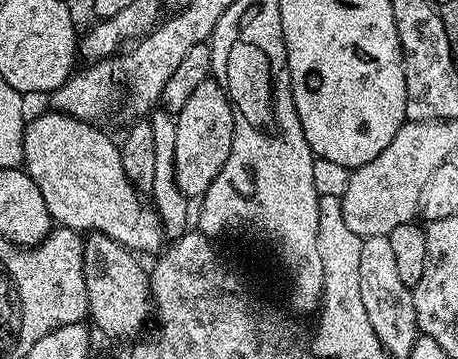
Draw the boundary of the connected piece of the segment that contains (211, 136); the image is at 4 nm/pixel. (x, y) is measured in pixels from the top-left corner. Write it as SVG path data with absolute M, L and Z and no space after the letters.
M210 79L187 98L187 103L175 114L175 179L179 191L190 199L199 199L215 183L215 175L223 171L227 155L231 155L233 138L233 106L224 87Z

